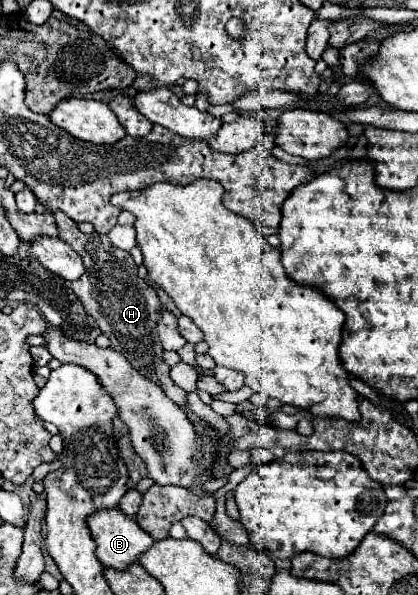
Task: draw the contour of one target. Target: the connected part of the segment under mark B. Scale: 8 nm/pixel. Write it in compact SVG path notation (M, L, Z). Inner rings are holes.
M101 509L101 513L93 513L93 517L89 517L87 525L93 541L97 543L97 559L105 567L121 571L127 565L135 563L137 557L153 545L149 533L145 533L133 521L133 517L127 517L119 509ZM101 519L111 519L111 521L107 521L105 523L107 527L101 529Z

